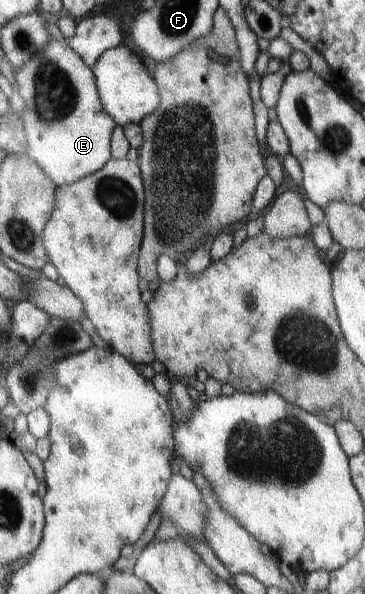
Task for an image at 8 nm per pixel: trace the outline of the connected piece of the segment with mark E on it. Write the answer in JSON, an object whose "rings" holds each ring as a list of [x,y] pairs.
{"rings":[[[52,39],[23,69],[16,70],[16,80],[18,92],[26,102],[20,113],[29,142],[26,154],[44,169],[58,189],[74,184],[108,164],[113,158],[110,141],[119,124],[105,109],[94,70],[66,41]]]}

